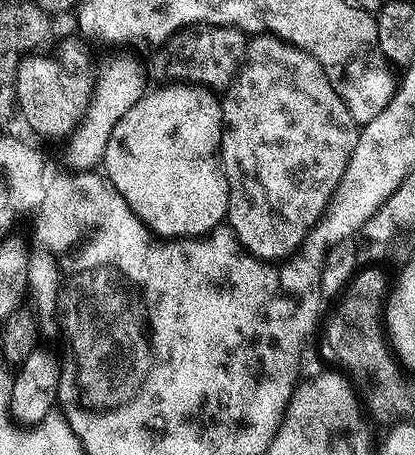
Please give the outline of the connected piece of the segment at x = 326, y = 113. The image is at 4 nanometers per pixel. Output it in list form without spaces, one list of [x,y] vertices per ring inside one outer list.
[[[256,36],[251,39],[248,46],[248,59],[242,62],[238,73],[235,75],[236,87],[232,90],[232,98],[224,98],[222,109],[224,111],[224,141],[220,143],[219,160],[224,167],[224,175],[228,181],[228,216],[227,225],[231,226],[233,234],[240,241],[241,246],[265,264],[275,264],[274,262],[288,260],[293,257],[304,245],[304,238],[315,228],[316,223],[324,217],[324,210],[328,207],[328,202],[332,199],[332,194],[340,187],[346,168],[350,164],[350,158],[354,148],[358,144],[360,126],[350,116],[342,96],[334,92],[326,72],[305,50],[297,50],[296,47],[288,45],[279,39],[271,36]]]

